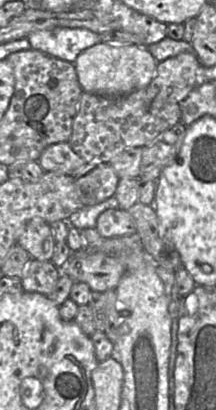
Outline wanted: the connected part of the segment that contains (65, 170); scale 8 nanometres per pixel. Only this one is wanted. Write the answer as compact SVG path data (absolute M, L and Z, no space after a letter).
M60 142L46 147L38 162L44 172L55 171L67 175L81 170L87 164L72 150L68 142Z

